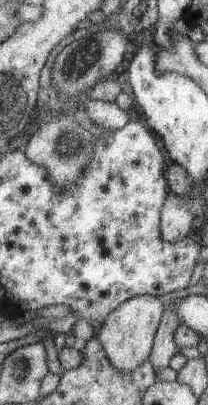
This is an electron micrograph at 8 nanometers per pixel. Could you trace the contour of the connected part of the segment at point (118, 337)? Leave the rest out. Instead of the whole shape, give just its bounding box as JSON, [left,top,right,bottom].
[95,295,165,372]

